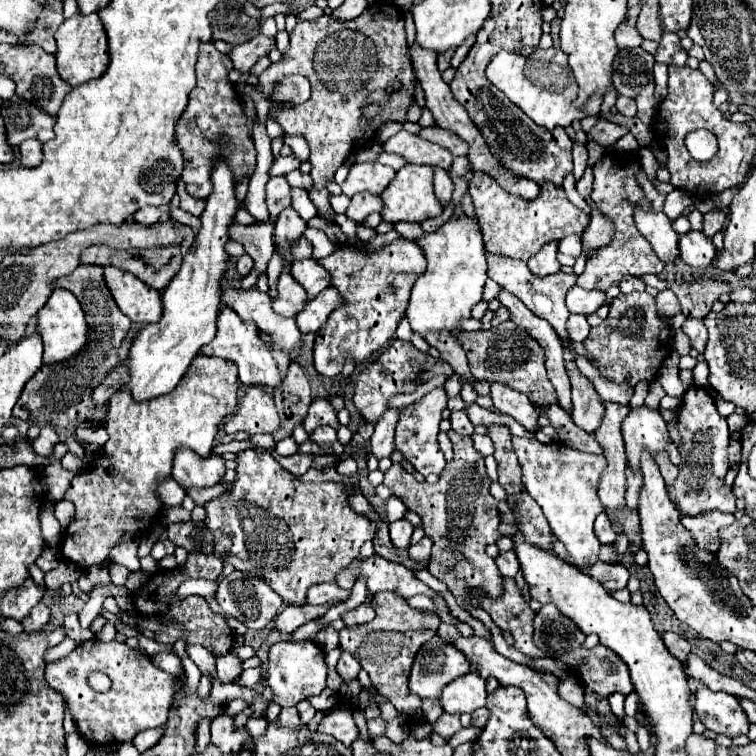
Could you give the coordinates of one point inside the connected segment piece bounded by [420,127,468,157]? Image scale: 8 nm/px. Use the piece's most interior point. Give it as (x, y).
(447, 139)

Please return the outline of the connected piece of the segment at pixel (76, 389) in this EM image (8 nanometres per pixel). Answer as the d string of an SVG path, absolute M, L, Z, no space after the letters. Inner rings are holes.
M78 265L68 277L56 279L56 287L68 289L76 295L86 313L88 341L80 355L54 365L42 365L38 373L24 385L24 391L12 411L12 417L22 421L38 421L44 425L56 425L66 429L76 427L104 427L106 405L98 407L92 403L92 391L102 383L110 369L118 365L118 347L130 331L130 319L118 309L108 287L104 285L102 267ZM104 299L104 301L102 301Z

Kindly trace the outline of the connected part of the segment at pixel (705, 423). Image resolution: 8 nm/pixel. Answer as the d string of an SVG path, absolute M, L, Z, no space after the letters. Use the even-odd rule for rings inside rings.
M692 385L678 407L678 431L680 431L680 457L682 463L678 467L678 477L674 483L666 485L670 501L678 507L682 515L700 515L708 511L736 513L736 497L732 489L724 483L728 473L728 445L730 433L726 419L716 411L714 399L706 393L704 387Z

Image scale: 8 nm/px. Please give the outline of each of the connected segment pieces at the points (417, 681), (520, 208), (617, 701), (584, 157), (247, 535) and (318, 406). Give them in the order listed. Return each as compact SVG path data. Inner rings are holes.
M434 635L430 643L426 643L412 665L410 673L410 689L418 697L440 697L440 689L448 685L452 679L462 677L470 671L470 661L466 655L456 649L452 643Z
M476 171L468 181L468 193L472 195L488 253L506 259L528 261L540 251L542 245L550 241L562 241L568 235L584 235L590 223L590 215L572 205L564 189L554 183L540 185L540 195L536 199L522 199L506 193L494 177Z
M620 693L611 694L611 711L616 717L623 717L625 715L624 702L625 696Z
M574 143L574 177L580 179L584 175L584 169L586 169L586 161L588 161L588 151L586 151L586 145L582 143Z
M244 449L244 451L240 451L240 453L236 455L236 463L238 463L238 467L236 467L236 481L230 485L230 489L228 489L224 495L220 495L218 499L212 499L212 501L208 501L208 503L204 505L204 509L206 509L206 519L204 519L204 523L206 523L206 527L210 529L210 533L214 535L214 553L216 553L224 563L234 565L234 569L248 571L248 573L258 573L260 577L264 577L264 581L268 581L268 585L272 585L272 589L274 589L288 605L304 605L306 591L308 591L310 585L334 581L336 573L338 573L342 567L350 565L354 559L360 557L358 551L360 551L362 543L374 539L374 535L376 535L376 523L370 521L368 517L356 513L356 511L350 507L348 497L352 495L352 491L350 491L348 485L330 483L330 481L326 481L326 483L304 483L304 481L300 481L298 477L294 477L292 473L288 473L286 469L282 469L280 463L278 463L270 453L266 453L264 449Z
M314 399L312 403L310 403L310 409L308 409L308 415L306 415L306 419L304 419L304 429L308 431L308 433L312 433L312 429L316 429L318 425L324 425L324 423L328 423L328 425L332 425L332 427L336 427L338 429L338 417L336 417L336 411L334 411L334 407L330 405L330 401L328 399Z

